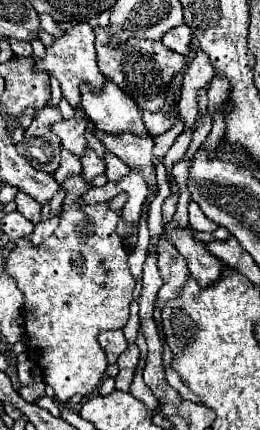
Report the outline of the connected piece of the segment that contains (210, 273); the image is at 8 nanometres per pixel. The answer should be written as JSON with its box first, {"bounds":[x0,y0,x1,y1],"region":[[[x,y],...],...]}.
{"bounds":[163,222,221,288],"region":[[[167,222],[163,224],[165,226],[165,236],[175,244],[175,248],[179,250],[179,254],[185,258],[187,262],[187,268],[191,272],[191,276],[199,282],[201,288],[207,288],[207,286],[213,286],[219,278],[221,278],[221,262],[209,254],[205,250],[205,244],[195,240],[193,238],[193,232],[191,228],[173,228],[173,222]]]}

